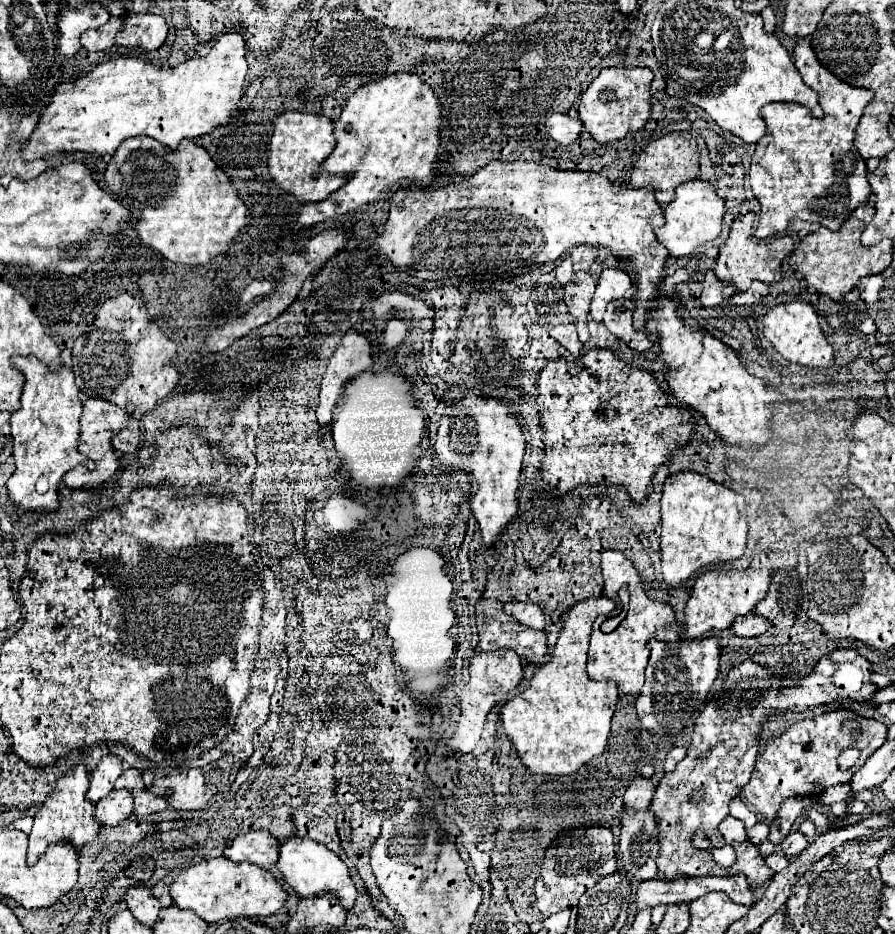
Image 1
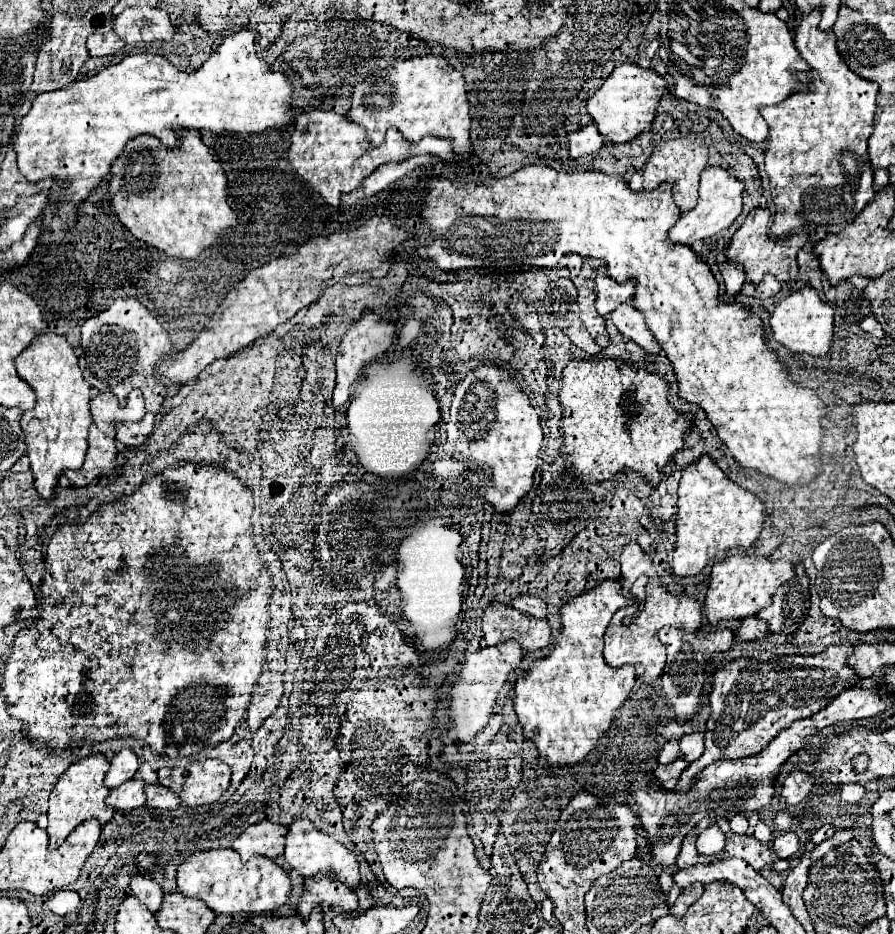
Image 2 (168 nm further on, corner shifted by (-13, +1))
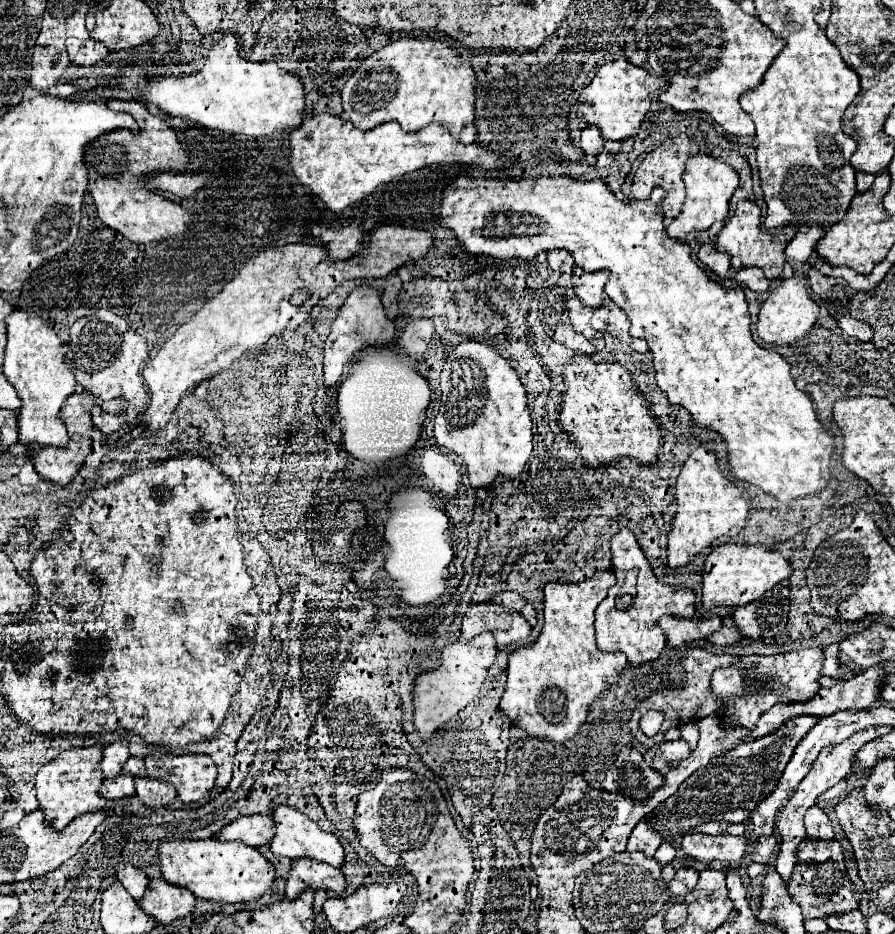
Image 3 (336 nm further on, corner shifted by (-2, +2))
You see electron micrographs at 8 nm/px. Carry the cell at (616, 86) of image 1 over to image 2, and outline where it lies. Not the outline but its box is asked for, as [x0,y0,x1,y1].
[588,63,666,143]

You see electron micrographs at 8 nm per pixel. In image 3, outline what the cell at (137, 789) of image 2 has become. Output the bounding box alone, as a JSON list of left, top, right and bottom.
[99,774,135,800]

